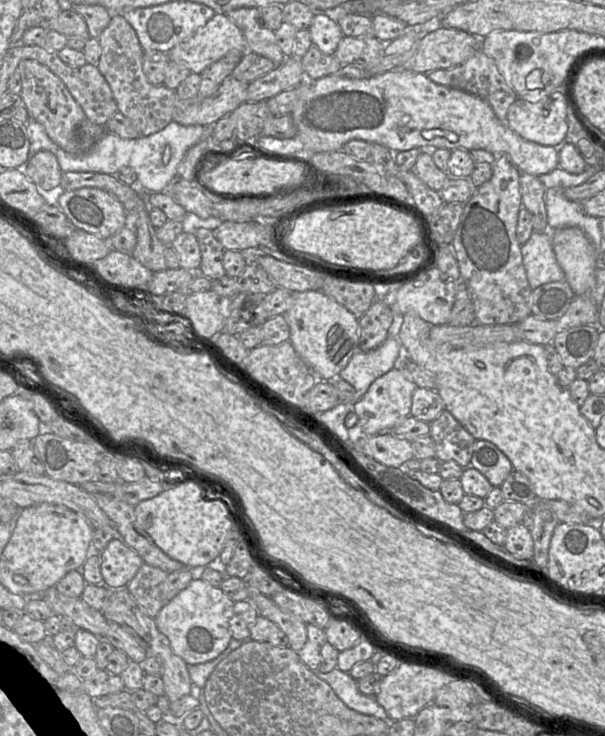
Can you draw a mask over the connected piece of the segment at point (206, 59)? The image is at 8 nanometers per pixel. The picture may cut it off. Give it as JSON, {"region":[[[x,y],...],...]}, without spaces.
{"region":[[[215,14],[205,26],[166,54],[169,60],[184,64],[191,73],[201,74],[228,53],[247,52],[239,27],[225,14]]]}

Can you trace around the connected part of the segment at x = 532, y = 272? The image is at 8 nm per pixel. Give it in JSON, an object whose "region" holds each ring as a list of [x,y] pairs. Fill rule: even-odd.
{"region":[[[534,231],[529,240],[521,245],[521,254],[532,290],[546,283],[565,280],[553,251],[550,231]]]}

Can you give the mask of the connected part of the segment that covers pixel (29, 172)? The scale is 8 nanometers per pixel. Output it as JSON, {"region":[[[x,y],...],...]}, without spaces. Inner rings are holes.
{"region":[[[39,151],[26,162],[26,177],[38,187],[46,203],[49,191],[60,185],[62,173],[56,156],[50,151]]]}

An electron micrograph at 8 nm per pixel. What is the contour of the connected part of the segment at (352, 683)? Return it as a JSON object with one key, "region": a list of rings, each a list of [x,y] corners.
{"region":[[[337,667],[327,673],[319,670],[313,672],[317,677],[327,682],[350,709],[382,720],[389,720],[387,712],[376,701],[375,697],[363,694],[358,688],[357,680],[351,677],[348,672],[341,671]]]}

